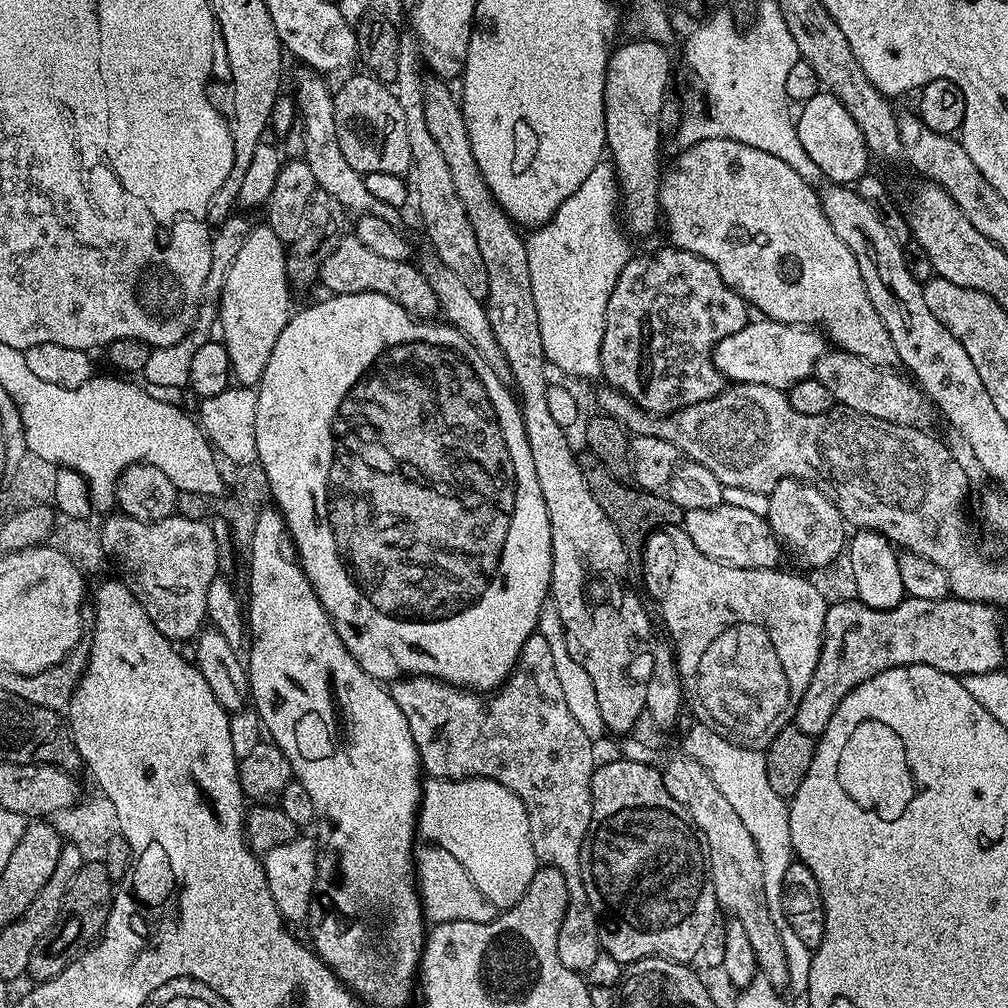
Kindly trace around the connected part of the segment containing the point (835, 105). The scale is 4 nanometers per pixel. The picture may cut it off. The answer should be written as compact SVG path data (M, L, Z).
M822 90L814 98L803 101L801 108L795 121L797 137L808 156L820 168L823 177L835 185L850 186L867 175L870 161L868 147L865 146L858 124L841 100Z

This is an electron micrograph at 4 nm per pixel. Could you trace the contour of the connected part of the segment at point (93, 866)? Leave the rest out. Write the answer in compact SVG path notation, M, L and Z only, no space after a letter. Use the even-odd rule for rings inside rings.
M89 859L80 867L78 874L74 874L74 882L70 882L64 899L63 916L58 927L40 940L38 946L34 946L34 954L30 954L27 975L33 976L33 981L39 982L62 974L68 963L76 959L103 933L113 899L114 882L110 878L108 867L99 859Z

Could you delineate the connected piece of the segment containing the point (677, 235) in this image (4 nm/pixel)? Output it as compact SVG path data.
M710 138L700 140L694 146L683 149L679 153L681 156L672 165L663 169L660 177L660 215L662 217L662 228L668 231L671 247L681 248L690 254L698 254L698 258L706 258L722 274L722 282L730 286L741 298L753 309L756 308L761 317L786 322L787 324L807 324L815 326L823 332L829 341L832 340L837 349L841 352L849 352L858 358L862 358L871 364L877 364L883 368L893 367L897 363L894 341L890 339L890 330L882 322L878 310L874 310L874 302L870 302L870 294L866 290L866 282L862 282L862 270L858 270L858 258L834 234L830 222L826 222L826 214L820 205L821 193L813 185L802 180L802 176L797 171L792 170L781 158L774 158L771 154L766 154L766 150L755 149L754 146L746 146L737 140L727 140L726 138Z

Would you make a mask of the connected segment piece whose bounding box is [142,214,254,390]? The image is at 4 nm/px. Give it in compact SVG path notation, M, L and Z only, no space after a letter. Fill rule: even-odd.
M233 214L227 216L223 222L215 229L212 237L212 261L210 262L210 274L206 274L206 286L204 288L204 297L200 303L200 309L196 316L195 327L183 340L176 344L171 344L165 348L153 347L150 358L146 361L146 366L142 373L142 380L145 385L156 388L188 388L188 379L190 378L190 361L194 358L194 350L202 346L210 338L208 332L218 320L218 301L220 292L224 289L224 279L234 262L238 258L238 250L242 250L242 242L251 234L254 224L244 216ZM156 387L156 388L155 388Z

